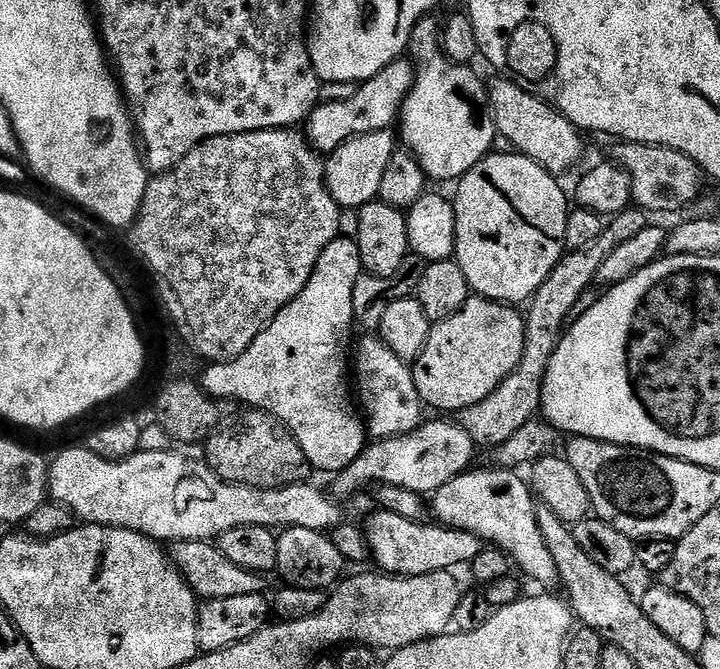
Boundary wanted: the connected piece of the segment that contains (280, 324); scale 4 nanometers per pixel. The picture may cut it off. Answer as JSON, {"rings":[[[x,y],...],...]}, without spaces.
{"rings":[[[344,234],[337,235],[330,246],[322,250],[322,258],[318,258],[318,266],[314,266],[314,274],[300,295],[268,323],[256,341],[237,360],[213,363],[205,370],[202,379],[204,391],[217,401],[241,400],[249,409],[268,412],[280,421],[292,433],[298,446],[302,446],[302,454],[306,454],[309,464],[317,473],[339,474],[346,471],[366,447],[365,421],[358,415],[350,399],[349,385],[348,388],[344,385],[344,379],[350,376],[348,339],[352,336],[356,319],[354,282],[358,282],[361,275],[360,248],[355,239],[348,237],[347,240]]]}

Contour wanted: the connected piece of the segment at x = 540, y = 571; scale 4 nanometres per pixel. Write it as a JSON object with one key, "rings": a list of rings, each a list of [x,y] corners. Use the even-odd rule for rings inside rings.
{"rings":[[[503,466],[480,468],[463,472],[431,497],[432,512],[441,525],[459,528],[479,536],[481,541],[501,548],[508,553],[511,563],[516,564],[528,576],[540,580],[546,570],[552,568],[550,550],[546,550],[542,532],[538,530],[537,501],[534,493],[516,470]]]}

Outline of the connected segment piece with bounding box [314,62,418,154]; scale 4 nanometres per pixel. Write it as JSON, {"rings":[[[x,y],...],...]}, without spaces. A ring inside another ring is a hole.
{"rings":[[[397,62],[388,64],[374,78],[363,81],[355,89],[356,92],[349,100],[332,100],[321,103],[314,116],[320,119],[320,144],[321,153],[330,154],[338,146],[342,146],[350,137],[361,136],[367,132],[383,132],[391,129],[392,123],[401,119],[404,103],[414,86],[418,72],[415,67]]]}

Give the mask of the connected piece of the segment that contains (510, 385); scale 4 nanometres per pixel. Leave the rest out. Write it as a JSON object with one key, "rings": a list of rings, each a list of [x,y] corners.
{"rings":[[[629,206],[623,212],[617,212],[605,223],[604,233],[594,242],[565,251],[562,259],[556,263],[554,270],[546,278],[546,282],[538,286],[538,290],[527,305],[529,308],[524,322],[523,363],[536,364],[536,368],[527,368],[527,366],[515,368],[490,395],[482,398],[482,402],[465,408],[459,413],[458,422],[470,434],[473,445],[480,447],[481,444],[484,448],[497,449],[510,438],[514,438],[514,434],[518,434],[518,430],[522,430],[522,426],[526,426],[526,422],[533,420],[541,411],[540,399],[544,389],[544,372],[548,369],[548,357],[554,354],[558,337],[565,331],[564,319],[572,311],[573,313],[577,311],[576,303],[579,302],[580,295],[591,284],[597,283],[596,275],[606,254],[622,246],[622,242],[634,238],[634,234],[638,234],[638,230],[647,228],[649,223],[649,217],[641,209]]]}

